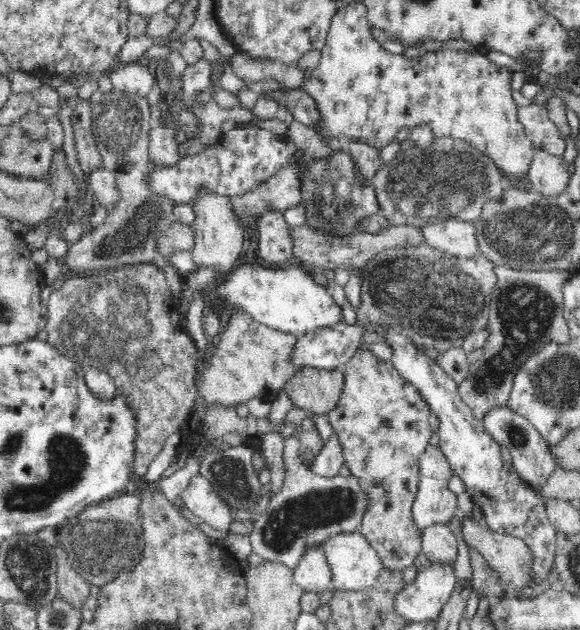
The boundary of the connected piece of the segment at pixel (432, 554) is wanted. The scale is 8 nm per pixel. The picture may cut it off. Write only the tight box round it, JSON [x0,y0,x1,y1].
[421,523,456,563]

